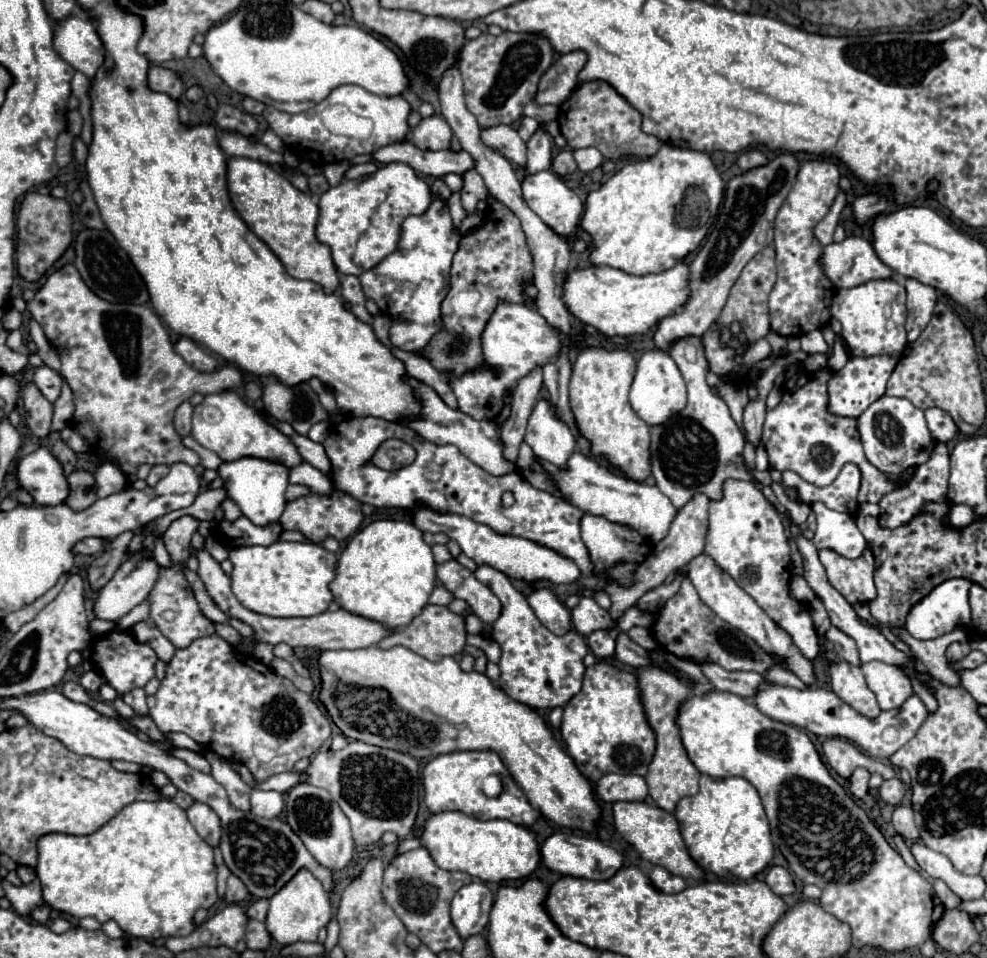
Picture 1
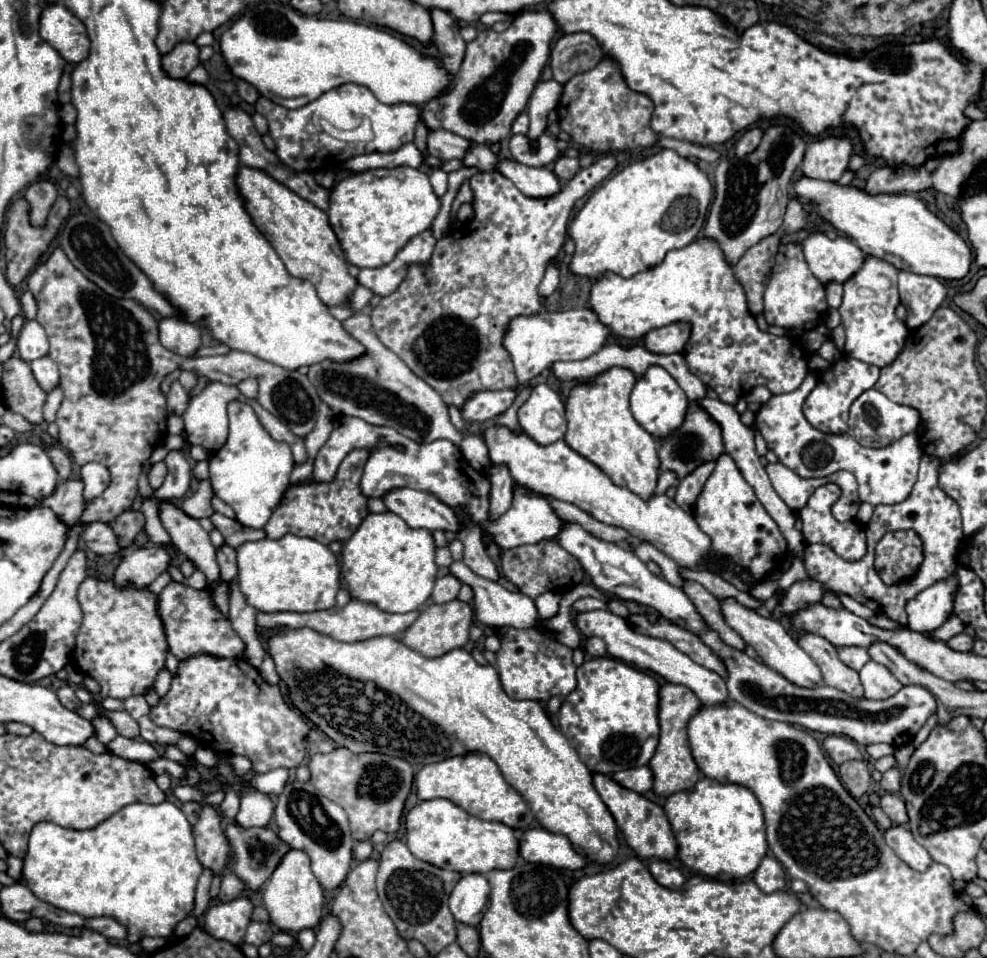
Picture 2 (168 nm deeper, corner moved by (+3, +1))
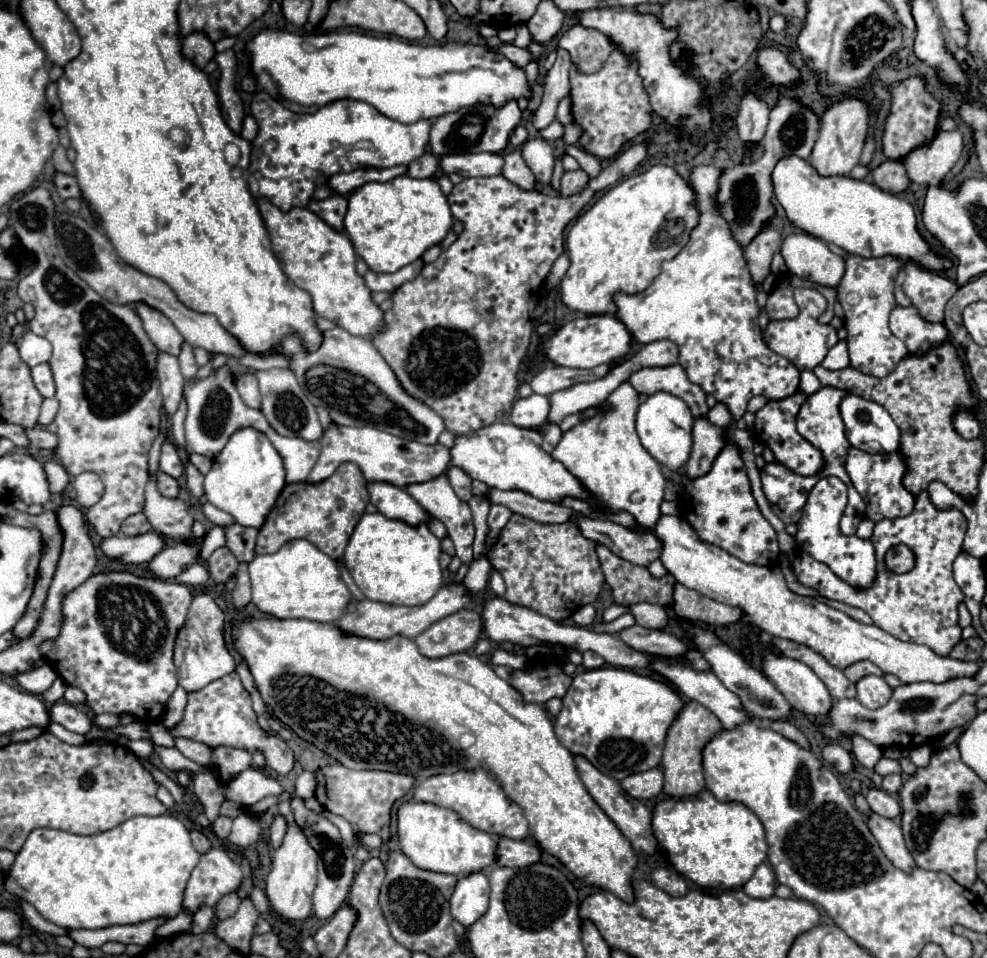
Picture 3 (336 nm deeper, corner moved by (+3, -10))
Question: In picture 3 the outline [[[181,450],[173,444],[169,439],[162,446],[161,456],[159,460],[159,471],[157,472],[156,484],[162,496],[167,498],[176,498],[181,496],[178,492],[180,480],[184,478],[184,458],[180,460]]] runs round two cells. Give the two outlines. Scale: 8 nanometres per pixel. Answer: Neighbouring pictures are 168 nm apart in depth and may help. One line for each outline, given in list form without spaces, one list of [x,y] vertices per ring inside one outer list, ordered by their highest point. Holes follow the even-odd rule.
[[[167,439],[164,446],[162,446],[159,471],[172,476],[176,481],[182,480],[185,472],[184,458],[180,460],[178,454],[181,454],[181,450],[177,449],[177,446]]]
[[[158,471],[156,477],[157,488],[162,494],[162,496],[167,496],[167,498],[176,498],[181,496],[178,492],[178,485],[181,485],[180,481],[176,481],[172,476],[164,474],[164,472]]]

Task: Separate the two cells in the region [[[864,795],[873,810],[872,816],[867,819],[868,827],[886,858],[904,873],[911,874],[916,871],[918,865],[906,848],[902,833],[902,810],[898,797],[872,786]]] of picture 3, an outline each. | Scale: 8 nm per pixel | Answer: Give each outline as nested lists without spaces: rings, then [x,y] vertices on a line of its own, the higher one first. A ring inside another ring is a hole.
[[[870,786],[869,791],[864,795],[873,813],[890,820],[900,820],[902,810],[898,797],[892,796],[892,794],[888,794],[888,792],[872,786]]]
[[[873,813],[868,817],[867,824],[880,849],[895,868],[907,874],[917,870],[918,865],[906,848],[900,820],[890,820]]]

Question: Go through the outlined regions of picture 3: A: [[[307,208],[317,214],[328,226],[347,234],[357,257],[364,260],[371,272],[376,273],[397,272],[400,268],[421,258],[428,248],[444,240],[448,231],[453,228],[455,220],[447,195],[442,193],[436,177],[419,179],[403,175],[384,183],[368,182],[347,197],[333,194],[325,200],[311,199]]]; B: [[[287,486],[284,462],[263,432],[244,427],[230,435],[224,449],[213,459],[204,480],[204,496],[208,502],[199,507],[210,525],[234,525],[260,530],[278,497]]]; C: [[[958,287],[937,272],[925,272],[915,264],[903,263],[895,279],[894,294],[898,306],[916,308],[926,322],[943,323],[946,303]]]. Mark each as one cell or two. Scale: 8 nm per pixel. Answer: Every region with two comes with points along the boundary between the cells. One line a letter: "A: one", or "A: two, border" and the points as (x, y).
A: two, border (347, 197), (347, 207), (342, 220), (343, 231)
B: two, border (207, 502), (226, 511), (235, 522)
C: one

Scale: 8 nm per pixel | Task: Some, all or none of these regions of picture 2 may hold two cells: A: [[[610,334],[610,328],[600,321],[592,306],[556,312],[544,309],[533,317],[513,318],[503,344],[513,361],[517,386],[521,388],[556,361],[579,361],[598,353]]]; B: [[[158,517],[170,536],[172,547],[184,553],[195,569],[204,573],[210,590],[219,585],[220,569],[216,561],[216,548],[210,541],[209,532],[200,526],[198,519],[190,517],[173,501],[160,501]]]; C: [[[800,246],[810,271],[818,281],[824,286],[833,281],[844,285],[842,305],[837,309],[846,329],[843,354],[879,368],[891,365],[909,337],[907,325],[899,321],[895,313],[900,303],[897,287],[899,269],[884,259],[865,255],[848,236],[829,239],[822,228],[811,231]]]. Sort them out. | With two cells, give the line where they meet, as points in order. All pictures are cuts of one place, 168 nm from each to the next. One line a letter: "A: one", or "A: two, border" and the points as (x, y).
A: one
B: one
C: two, border (865, 255), (863, 262), (843, 284)

